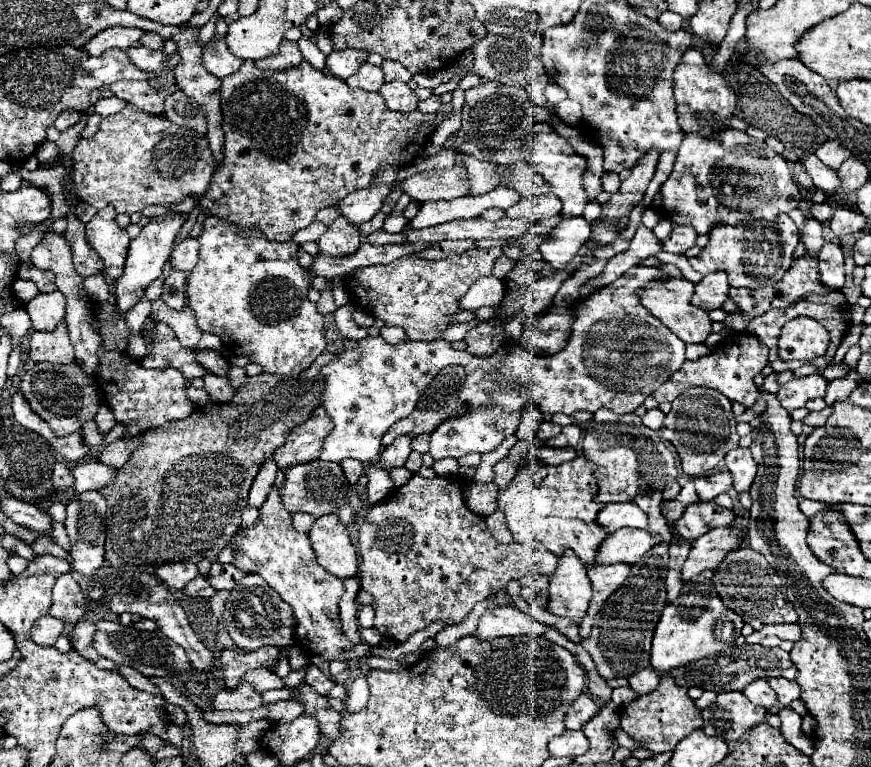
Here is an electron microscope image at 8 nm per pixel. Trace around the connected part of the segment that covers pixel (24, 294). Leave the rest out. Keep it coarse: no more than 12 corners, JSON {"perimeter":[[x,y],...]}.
{"perimeter":[[15,280],[13,290],[23,302],[37,295],[31,280]]}

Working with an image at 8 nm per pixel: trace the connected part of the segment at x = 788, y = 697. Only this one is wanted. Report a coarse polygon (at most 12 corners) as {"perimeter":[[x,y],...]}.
{"perimeter":[[771,678],[769,686],[777,692],[783,706],[799,698],[795,680]]}

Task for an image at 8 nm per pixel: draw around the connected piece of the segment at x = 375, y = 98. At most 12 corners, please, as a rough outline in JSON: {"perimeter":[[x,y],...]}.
{"perimeter":[[315,70],[221,80],[201,206],[287,242],[451,114]]}

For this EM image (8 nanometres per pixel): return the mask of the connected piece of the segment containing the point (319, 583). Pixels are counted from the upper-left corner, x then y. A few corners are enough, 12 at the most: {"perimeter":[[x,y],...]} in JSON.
{"perimeter":[[275,488],[233,564],[291,604],[303,650],[363,658],[341,634],[343,582],[315,562]]}

